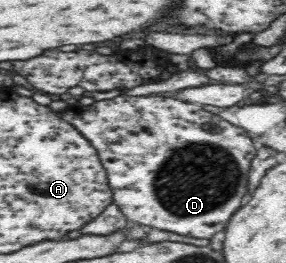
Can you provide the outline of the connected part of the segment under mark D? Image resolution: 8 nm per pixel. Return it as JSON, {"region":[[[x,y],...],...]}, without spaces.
{"region":[[[159,93],[149,96],[117,96],[115,99],[95,101],[89,106],[73,105],[70,109],[73,111],[62,111],[60,116],[71,125],[74,125],[85,139],[91,142],[91,145],[97,149],[100,160],[106,169],[108,175],[108,184],[112,189],[113,203],[120,207],[128,221],[140,225],[149,225],[158,230],[177,233],[179,235],[195,238],[197,241],[208,241],[213,235],[221,234],[227,227],[235,211],[247,200],[248,189],[248,171],[250,170],[253,158],[257,153],[257,144],[249,137],[245,130],[225,121],[217,114],[205,111],[202,105],[197,103],[185,102],[177,97],[163,97]]]}

